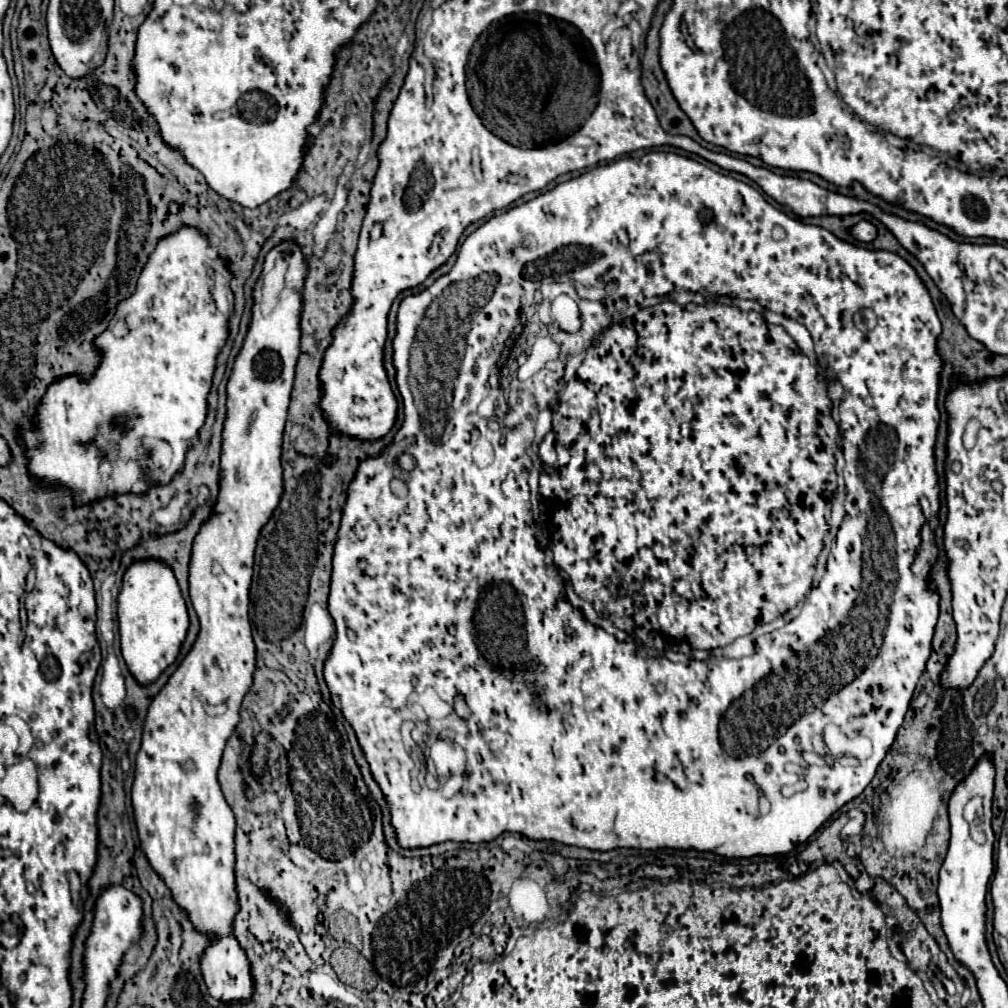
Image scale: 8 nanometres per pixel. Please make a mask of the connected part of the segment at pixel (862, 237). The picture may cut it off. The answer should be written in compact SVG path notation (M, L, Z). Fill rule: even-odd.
M859 221L857 225L849 227L849 233L863 243L871 243L877 237L877 227L871 221Z

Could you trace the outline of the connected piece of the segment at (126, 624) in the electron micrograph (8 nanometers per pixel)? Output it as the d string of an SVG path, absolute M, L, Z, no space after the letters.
M161 559L133 561L125 575L117 597L117 621L121 633L123 659L137 683L153 683L167 665L171 665L181 649L189 629L187 607L173 569Z

